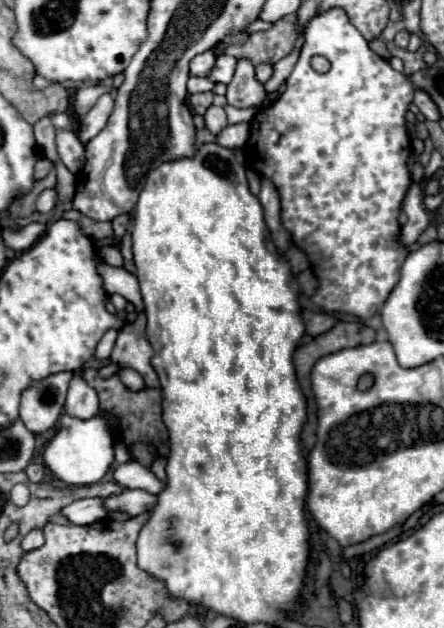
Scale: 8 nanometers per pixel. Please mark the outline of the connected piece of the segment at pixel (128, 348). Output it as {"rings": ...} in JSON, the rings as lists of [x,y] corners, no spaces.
{"rings":[[[138,313],[136,321],[124,323],[120,333],[118,333],[116,347],[110,355],[110,361],[116,363],[118,367],[136,369],[144,377],[146,387],[158,387],[156,371],[150,365],[152,347],[148,345],[146,337],[144,337],[144,329],[146,329],[144,313]]]}

